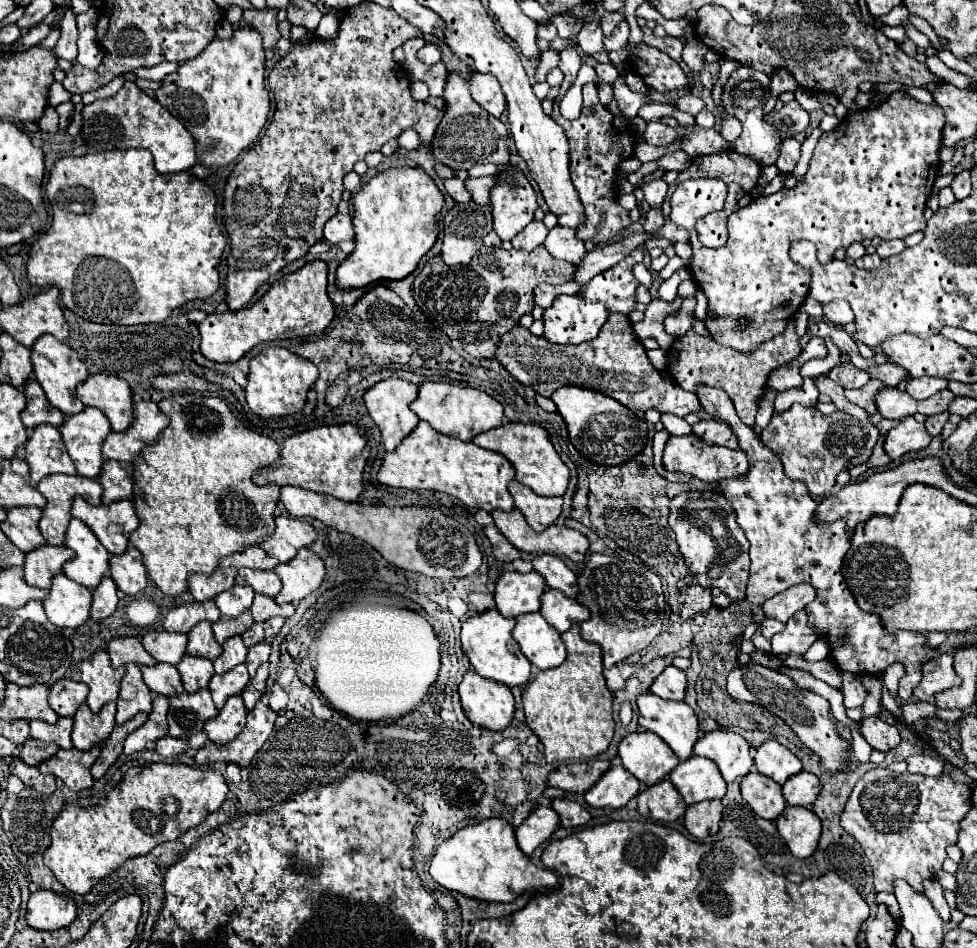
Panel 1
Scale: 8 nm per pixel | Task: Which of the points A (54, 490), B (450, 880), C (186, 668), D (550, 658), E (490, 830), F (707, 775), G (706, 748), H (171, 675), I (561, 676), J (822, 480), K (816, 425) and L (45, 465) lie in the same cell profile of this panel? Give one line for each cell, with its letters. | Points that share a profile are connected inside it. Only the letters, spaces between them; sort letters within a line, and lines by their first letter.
A
B E
C
D
F
G
H
I
J K
L

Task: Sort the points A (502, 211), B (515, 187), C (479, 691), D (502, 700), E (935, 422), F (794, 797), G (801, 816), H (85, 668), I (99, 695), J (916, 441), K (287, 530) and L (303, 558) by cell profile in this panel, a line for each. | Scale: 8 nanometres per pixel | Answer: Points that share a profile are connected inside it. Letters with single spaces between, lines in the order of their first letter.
A B
C D
E
F
G
H I
J
K
L

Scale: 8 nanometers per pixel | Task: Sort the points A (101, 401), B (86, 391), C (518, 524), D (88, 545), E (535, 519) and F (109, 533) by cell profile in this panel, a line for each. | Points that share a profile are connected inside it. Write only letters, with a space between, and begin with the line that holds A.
A B
C
D
E
F

